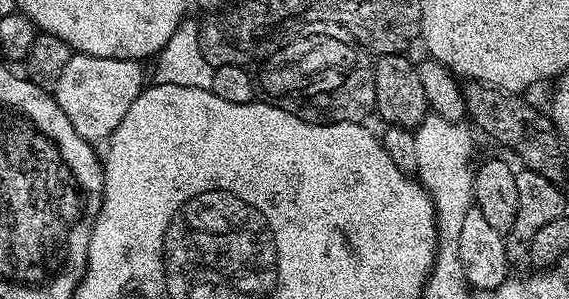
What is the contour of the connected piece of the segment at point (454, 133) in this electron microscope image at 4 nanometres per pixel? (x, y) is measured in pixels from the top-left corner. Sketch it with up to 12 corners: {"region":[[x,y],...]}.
{"region":[[427,116],[416,177],[437,211],[437,242],[459,246],[474,209],[473,138]]}

